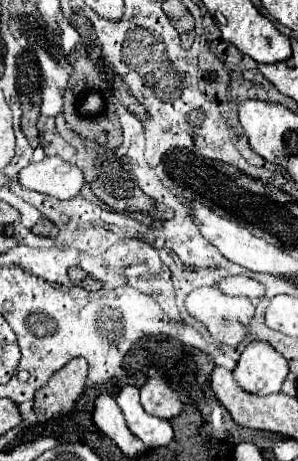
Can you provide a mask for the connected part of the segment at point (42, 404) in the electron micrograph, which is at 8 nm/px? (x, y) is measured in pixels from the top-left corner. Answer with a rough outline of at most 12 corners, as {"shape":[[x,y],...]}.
{"shape":[[71,359],[33,399],[37,421],[73,411],[87,361]]}

